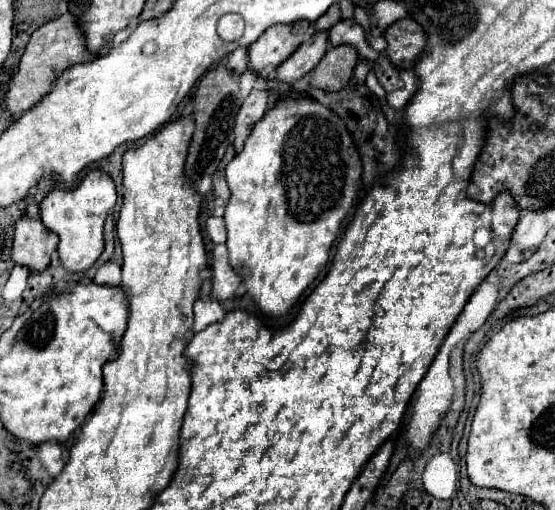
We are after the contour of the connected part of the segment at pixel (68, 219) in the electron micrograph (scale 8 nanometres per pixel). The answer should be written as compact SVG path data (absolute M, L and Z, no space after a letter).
M95 169L89 171L79 187L75 189L53 189L41 207L41 221L49 231L55 231L59 237L59 259L69 273L81 273L87 271L104 250L103 223L105 215L115 207L117 203L117 191L113 185L113 179Z

